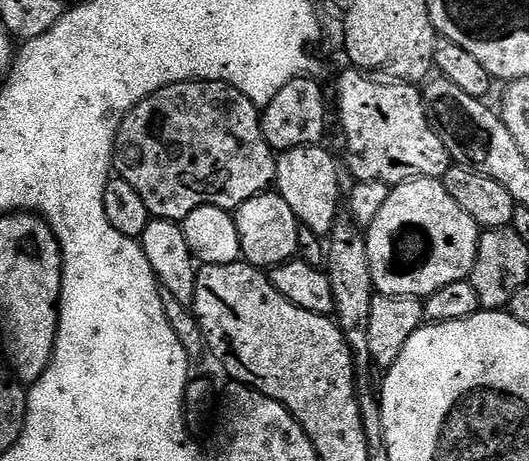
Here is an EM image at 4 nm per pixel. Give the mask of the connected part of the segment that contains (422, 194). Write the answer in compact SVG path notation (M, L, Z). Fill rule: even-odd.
M416 177L389 192L382 211L367 226L372 288L382 295L427 299L438 287L472 276L482 230L446 191L443 180Z

